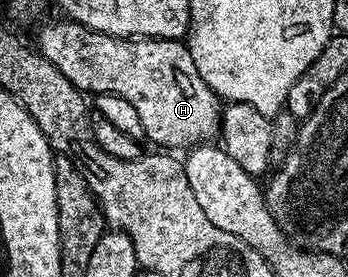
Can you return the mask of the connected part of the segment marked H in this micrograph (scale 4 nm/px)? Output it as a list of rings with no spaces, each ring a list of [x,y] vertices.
[[[61,19],[50,21],[38,33],[36,48],[42,56],[47,57],[52,64],[75,85],[77,89],[89,91],[91,94],[111,93],[120,95],[120,99],[128,99],[132,107],[140,114],[140,123],[144,123],[145,140],[155,141],[155,146],[166,151],[185,150],[203,143],[210,143],[219,136],[222,128],[222,109],[219,98],[200,79],[200,71],[196,71],[196,63],[190,54],[189,44],[181,40],[161,41],[155,37],[131,39],[129,37],[113,37],[103,33],[95,33],[79,21]]]

